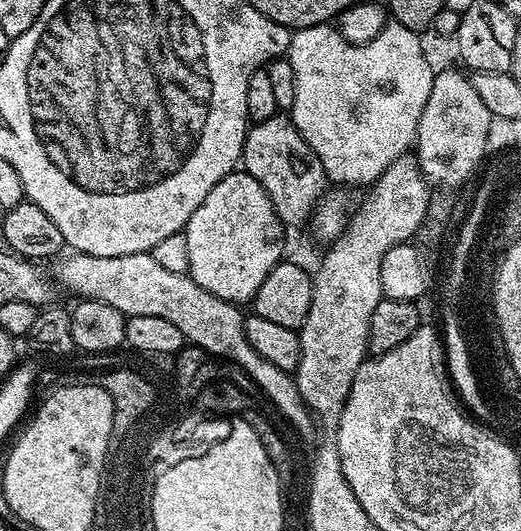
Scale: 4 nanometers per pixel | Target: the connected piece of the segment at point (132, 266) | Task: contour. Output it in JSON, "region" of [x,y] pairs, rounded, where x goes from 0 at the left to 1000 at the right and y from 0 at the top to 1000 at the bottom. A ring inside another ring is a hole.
{"region":[[[136,473],[115,482],[104,499],[102,522],[115,546],[131,544],[146,552],[152,563],[209,571],[209,578],[225,578],[225,586],[244,597],[301,593],[332,608],[332,616],[347,623],[353,644],[376,657],[392,657],[418,676],[459,687],[497,733],[505,731],[507,744],[528,761],[530,774],[570,814],[595,812],[601,780],[578,751],[564,708],[516,684],[516,676],[501,676],[501,669],[486,661],[466,614],[470,589],[461,576],[432,563],[417,563],[417,556],[401,556],[401,548],[393,548],[393,540],[380,537],[357,512],[342,514],[309,503],[290,476],[211,484]]]}

